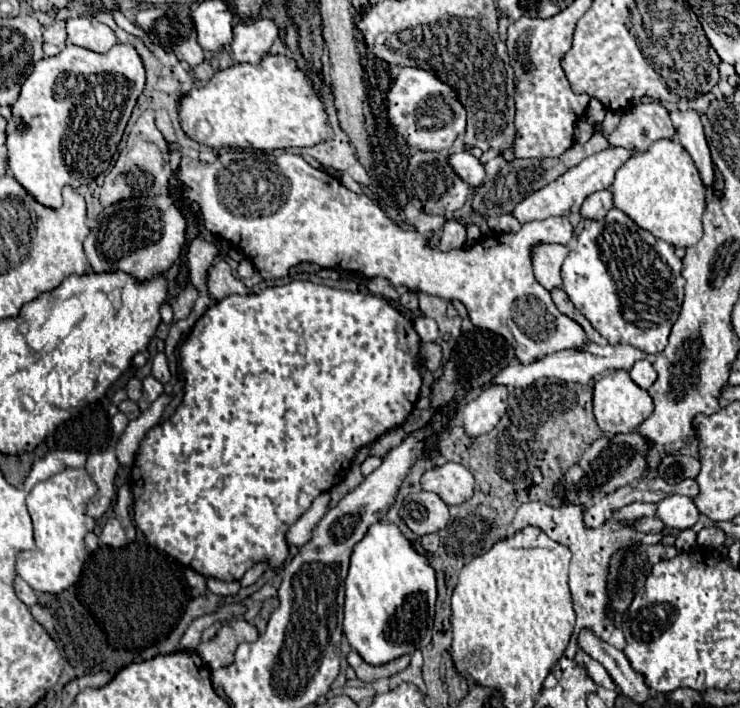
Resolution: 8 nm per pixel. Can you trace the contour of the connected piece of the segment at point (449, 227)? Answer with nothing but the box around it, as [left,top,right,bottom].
[440,220,466,250]

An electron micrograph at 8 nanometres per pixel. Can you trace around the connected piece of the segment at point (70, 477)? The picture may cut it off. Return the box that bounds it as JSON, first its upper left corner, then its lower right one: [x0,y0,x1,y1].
[16,468,98,594]

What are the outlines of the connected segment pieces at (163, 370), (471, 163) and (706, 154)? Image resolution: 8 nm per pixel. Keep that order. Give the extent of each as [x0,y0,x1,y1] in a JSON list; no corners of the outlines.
[[152,352,170,384],[450,152,486,186],[670,108,714,188]]

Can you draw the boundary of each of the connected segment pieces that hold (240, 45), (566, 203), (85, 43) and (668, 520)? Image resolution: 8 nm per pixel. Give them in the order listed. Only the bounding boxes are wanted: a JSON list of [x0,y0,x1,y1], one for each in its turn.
[[232,18,278,64],[514,146,634,224],[68,16,118,52],[658,494,700,528]]

